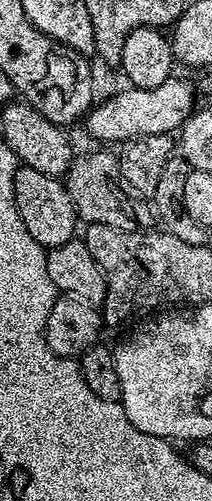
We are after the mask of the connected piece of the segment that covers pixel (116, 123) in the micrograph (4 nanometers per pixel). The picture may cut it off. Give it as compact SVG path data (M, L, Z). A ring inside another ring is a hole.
M180 76L163 80L163 84L159 84L159 88L124 89L118 94L111 95L106 102L98 101L84 119L83 126L89 129L91 137L101 141L98 143L117 142L116 144L124 144L130 138L141 138L145 134L172 135L174 132L180 131L195 109L193 86L189 82L184 82Z

